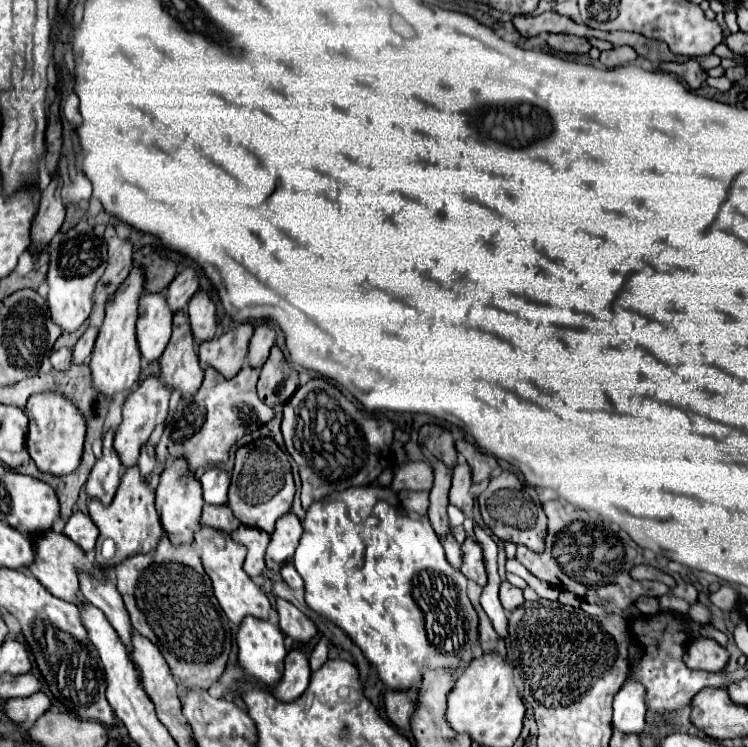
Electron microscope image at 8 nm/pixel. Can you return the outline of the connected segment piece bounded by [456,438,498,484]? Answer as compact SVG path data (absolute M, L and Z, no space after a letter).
M460 438L456 440L456 450L466 458L466 462L470 464L472 468L472 480L478 484L482 480L486 480L490 476L490 472L498 466L496 464L496 458L494 456L488 456L484 452L480 452L474 444L470 444L468 440Z

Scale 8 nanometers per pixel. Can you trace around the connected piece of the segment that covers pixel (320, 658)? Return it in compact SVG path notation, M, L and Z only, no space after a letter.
M326 636L320 638L320 642L316 644L312 656L310 656L310 666L312 670L318 670L326 660L328 660L328 652L330 652L330 640Z

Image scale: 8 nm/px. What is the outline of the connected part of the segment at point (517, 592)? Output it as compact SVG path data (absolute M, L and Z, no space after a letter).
M504 580L504 582L500 584L500 602L502 602L502 606L504 606L506 610L516 610L518 606L524 604L522 590Z

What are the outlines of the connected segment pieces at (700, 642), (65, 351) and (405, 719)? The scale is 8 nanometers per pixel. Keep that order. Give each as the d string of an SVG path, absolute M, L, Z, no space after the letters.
M694 638L684 652L684 664L688 668L706 670L706 672L722 672L728 662L728 652L712 638Z
M60 348L50 356L50 362L56 370L68 370L72 364L72 350L70 348Z
M412 686L406 692L388 690L384 694L386 714L398 728L408 728L410 726L410 716L414 712L414 704L416 704L416 690L418 688Z

